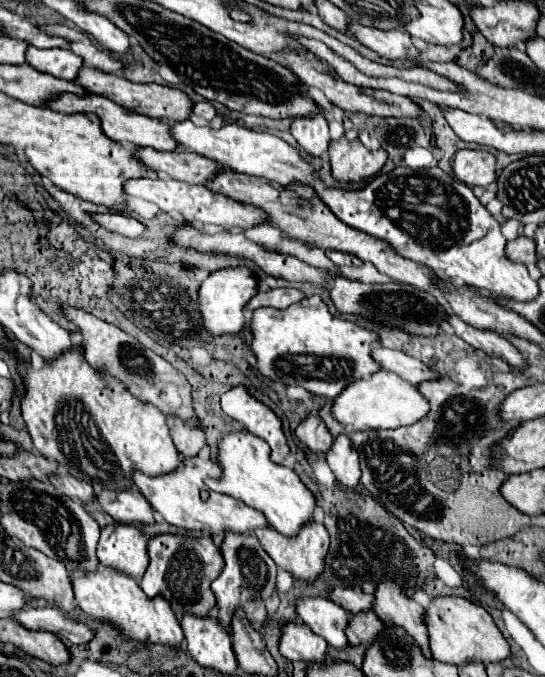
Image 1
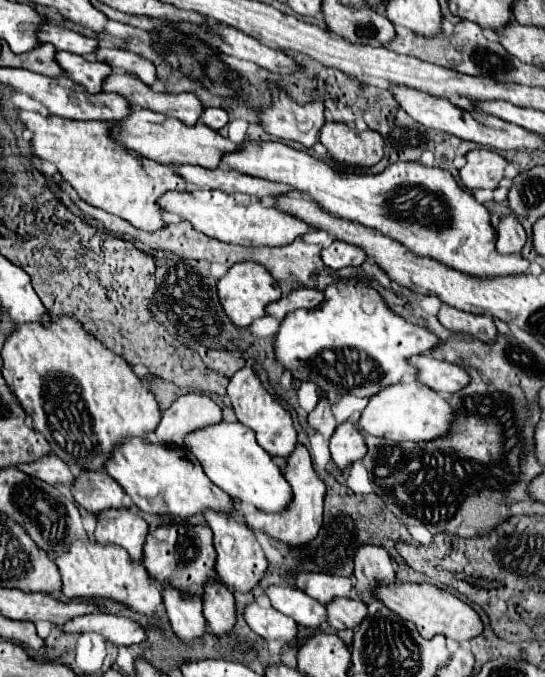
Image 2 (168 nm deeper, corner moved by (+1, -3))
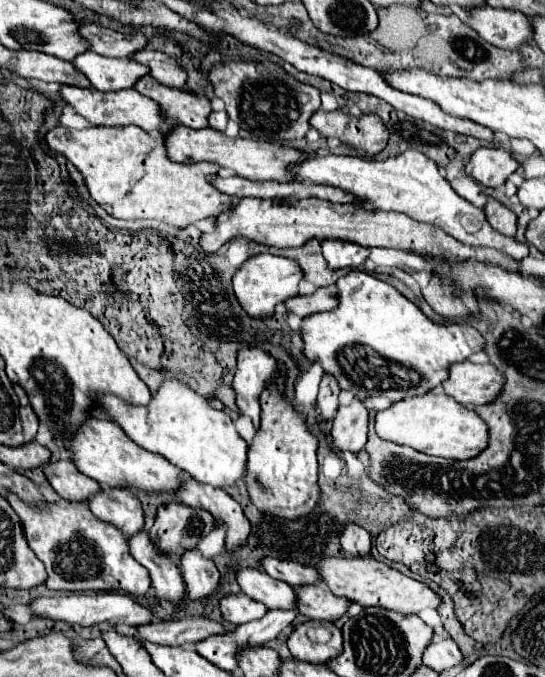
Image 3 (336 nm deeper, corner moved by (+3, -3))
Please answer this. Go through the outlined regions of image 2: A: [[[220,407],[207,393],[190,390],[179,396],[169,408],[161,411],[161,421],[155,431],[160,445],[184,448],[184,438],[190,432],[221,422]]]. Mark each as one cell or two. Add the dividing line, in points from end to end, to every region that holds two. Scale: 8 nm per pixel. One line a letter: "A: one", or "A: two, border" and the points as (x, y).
A: one

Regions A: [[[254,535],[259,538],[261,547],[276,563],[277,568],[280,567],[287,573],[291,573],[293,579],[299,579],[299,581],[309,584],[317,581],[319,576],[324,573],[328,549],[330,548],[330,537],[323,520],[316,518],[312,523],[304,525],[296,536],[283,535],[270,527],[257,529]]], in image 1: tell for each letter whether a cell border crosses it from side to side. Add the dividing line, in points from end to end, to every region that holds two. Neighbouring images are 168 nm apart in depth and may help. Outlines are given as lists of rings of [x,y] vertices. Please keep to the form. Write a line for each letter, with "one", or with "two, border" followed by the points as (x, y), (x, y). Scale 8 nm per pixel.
A: one

